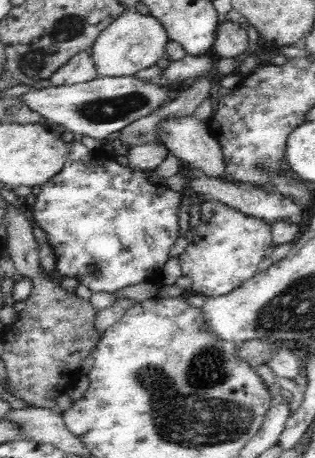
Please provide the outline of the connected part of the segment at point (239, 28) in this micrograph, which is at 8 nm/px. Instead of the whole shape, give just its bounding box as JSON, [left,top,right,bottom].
[213,20,249,59]

